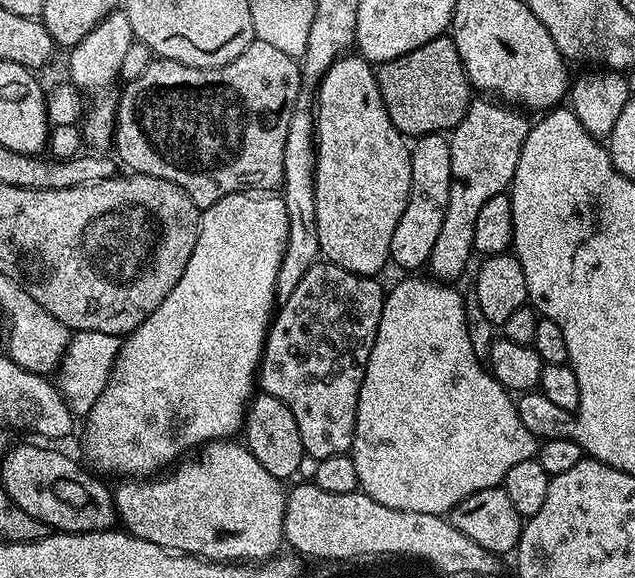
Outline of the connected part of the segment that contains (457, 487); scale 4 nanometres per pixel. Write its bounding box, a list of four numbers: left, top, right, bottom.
[349,277,540,516]

